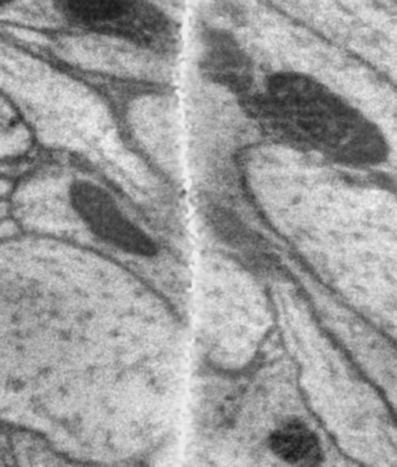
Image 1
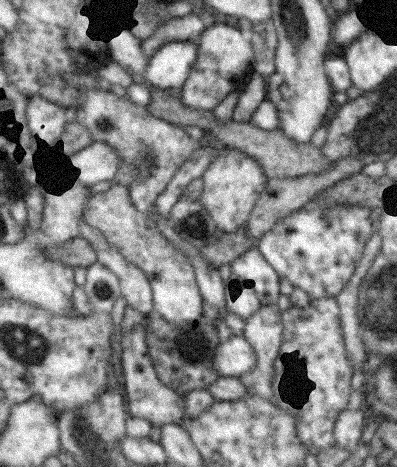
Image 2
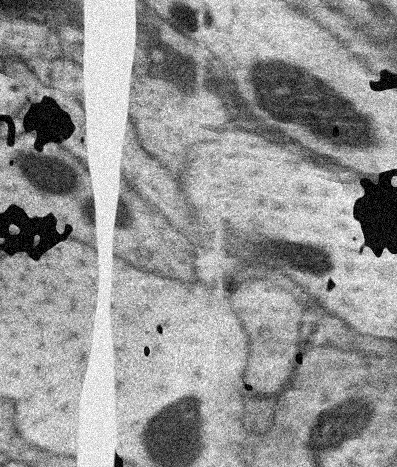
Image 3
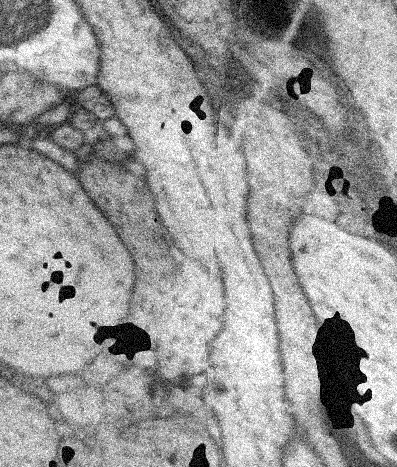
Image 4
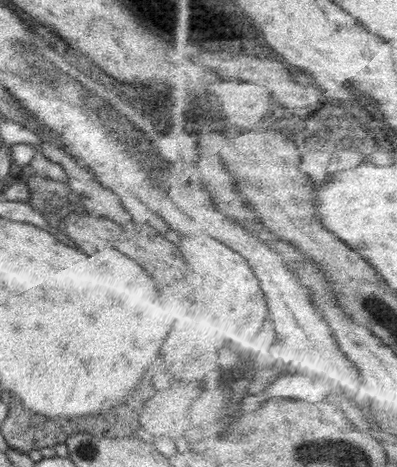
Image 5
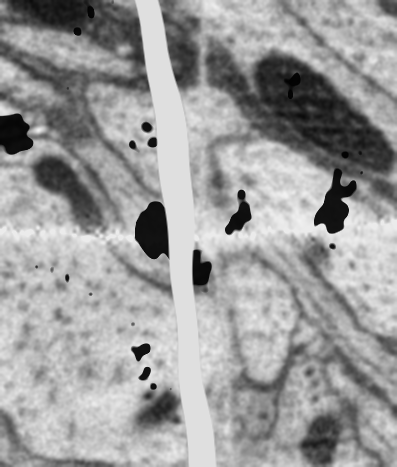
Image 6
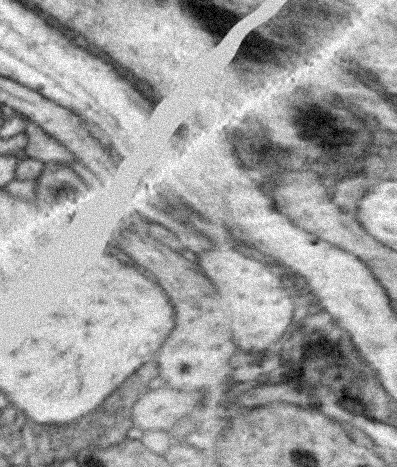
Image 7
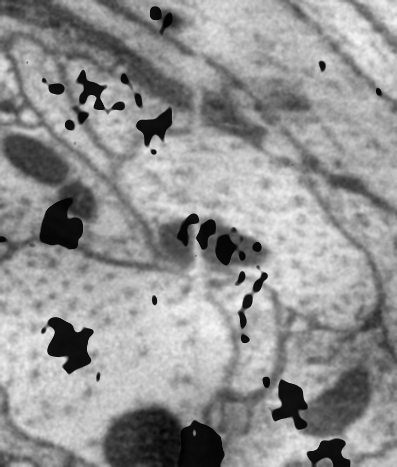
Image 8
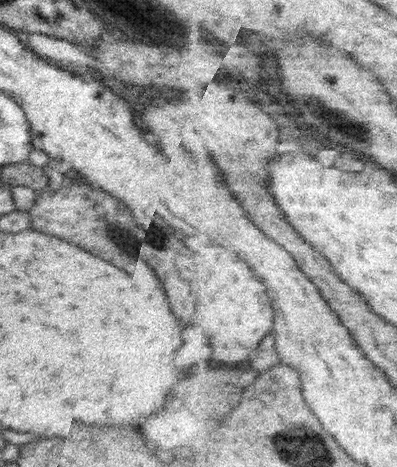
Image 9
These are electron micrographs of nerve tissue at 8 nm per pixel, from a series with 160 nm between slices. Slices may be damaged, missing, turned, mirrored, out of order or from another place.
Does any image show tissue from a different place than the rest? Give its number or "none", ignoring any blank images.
2

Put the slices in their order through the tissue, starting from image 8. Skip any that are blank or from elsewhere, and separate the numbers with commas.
8, 3, 6, 1, 9, 4, 5, 7

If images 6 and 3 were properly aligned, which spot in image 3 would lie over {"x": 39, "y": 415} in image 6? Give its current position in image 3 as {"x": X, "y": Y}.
{"x": 56, "y": 415}

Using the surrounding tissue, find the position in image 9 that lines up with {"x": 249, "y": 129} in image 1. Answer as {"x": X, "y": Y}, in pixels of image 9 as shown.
{"x": 253, "y": 129}

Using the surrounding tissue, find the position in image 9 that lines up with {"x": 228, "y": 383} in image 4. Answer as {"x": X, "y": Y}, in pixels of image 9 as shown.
{"x": 301, "y": 358}

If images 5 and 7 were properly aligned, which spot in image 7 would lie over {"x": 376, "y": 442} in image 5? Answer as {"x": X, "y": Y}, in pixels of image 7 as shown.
{"x": 382, "y": 455}

